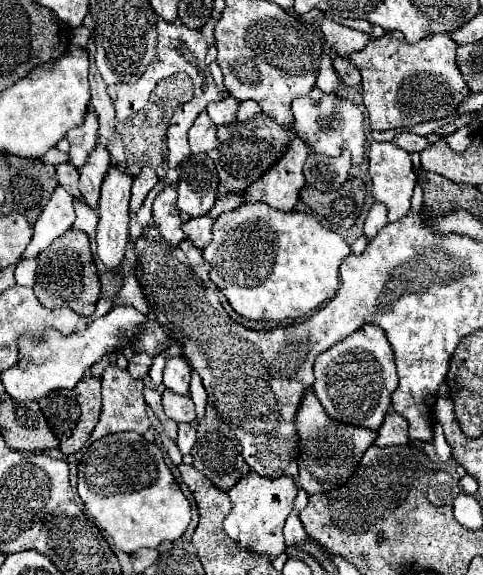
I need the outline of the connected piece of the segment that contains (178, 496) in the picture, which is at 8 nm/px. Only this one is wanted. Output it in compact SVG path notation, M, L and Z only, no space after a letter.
M135 432L109 434L95 440L83 454L79 462L79 496L85 504L85 510L105 528L113 538L115 546L127 554L133 554L139 548L157 548L163 540L177 540L183 536L191 522L189 500L173 478L171 470L163 460L163 452L157 444L147 442Z

